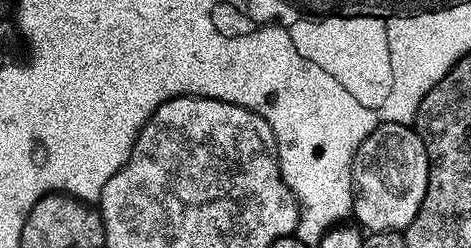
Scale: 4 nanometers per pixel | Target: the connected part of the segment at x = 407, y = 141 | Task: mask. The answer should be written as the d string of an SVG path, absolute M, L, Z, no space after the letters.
M381 124L365 137L355 151L353 184L357 195L353 200L353 216L371 232L406 229L419 213L427 193L429 161L423 138L406 124Z

